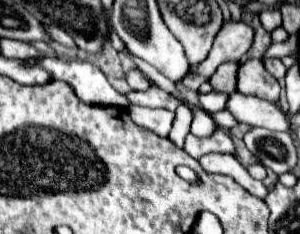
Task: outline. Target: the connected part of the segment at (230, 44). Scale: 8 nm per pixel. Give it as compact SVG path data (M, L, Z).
M225 22L223 28L217 32L215 42L207 58L199 64L193 64L187 72L199 74L199 76L211 76L221 64L225 62L239 62L241 56L251 48L253 42L253 30L243 22Z

